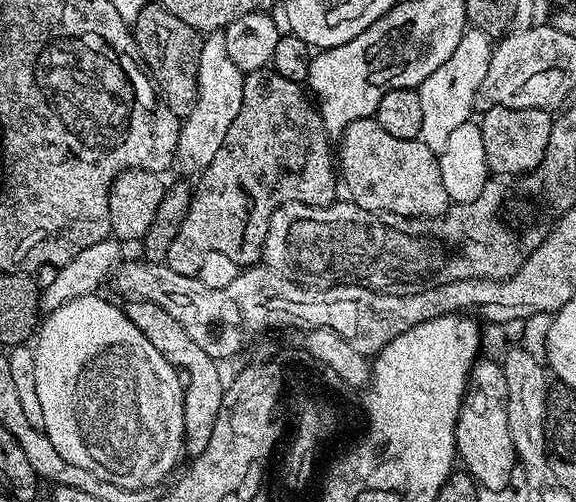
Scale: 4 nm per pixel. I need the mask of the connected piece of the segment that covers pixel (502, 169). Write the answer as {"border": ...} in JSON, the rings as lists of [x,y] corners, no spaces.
{"border":[[[489,107],[479,120],[482,141],[486,145],[489,172],[496,177],[519,177],[533,171],[546,153],[550,141],[553,116],[542,109],[510,109]]]}

